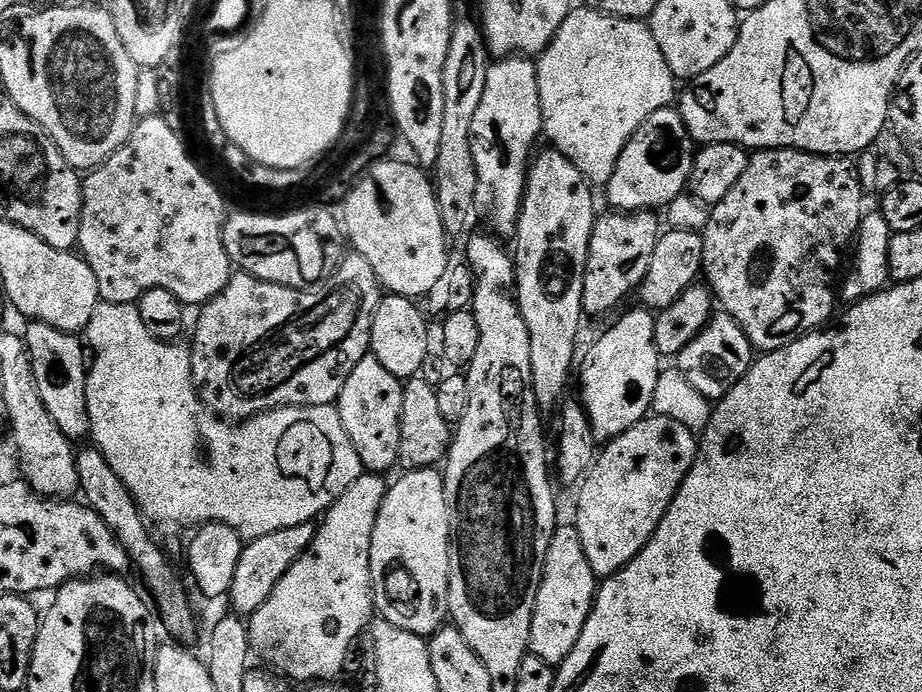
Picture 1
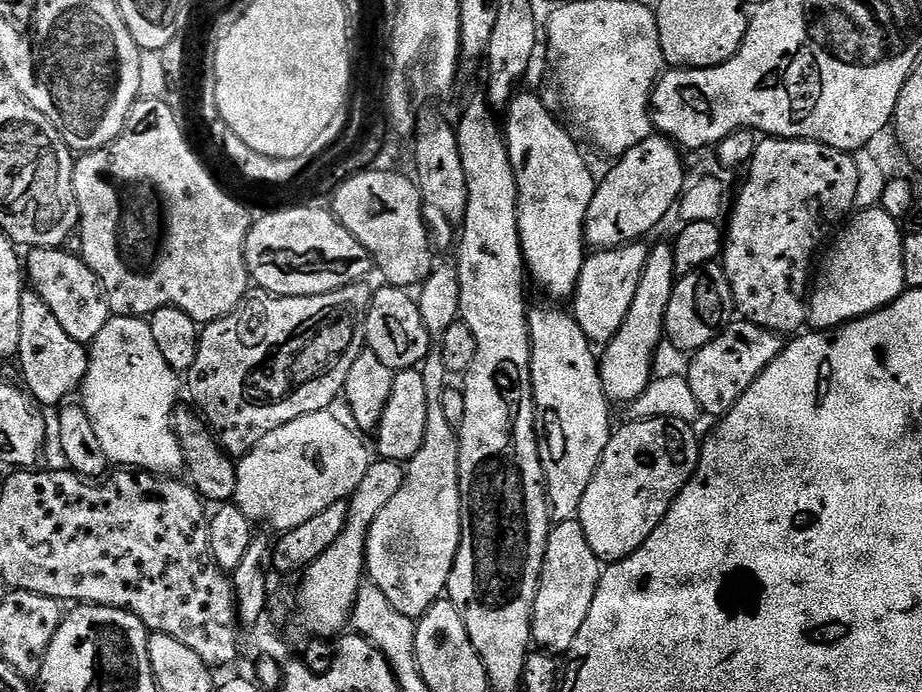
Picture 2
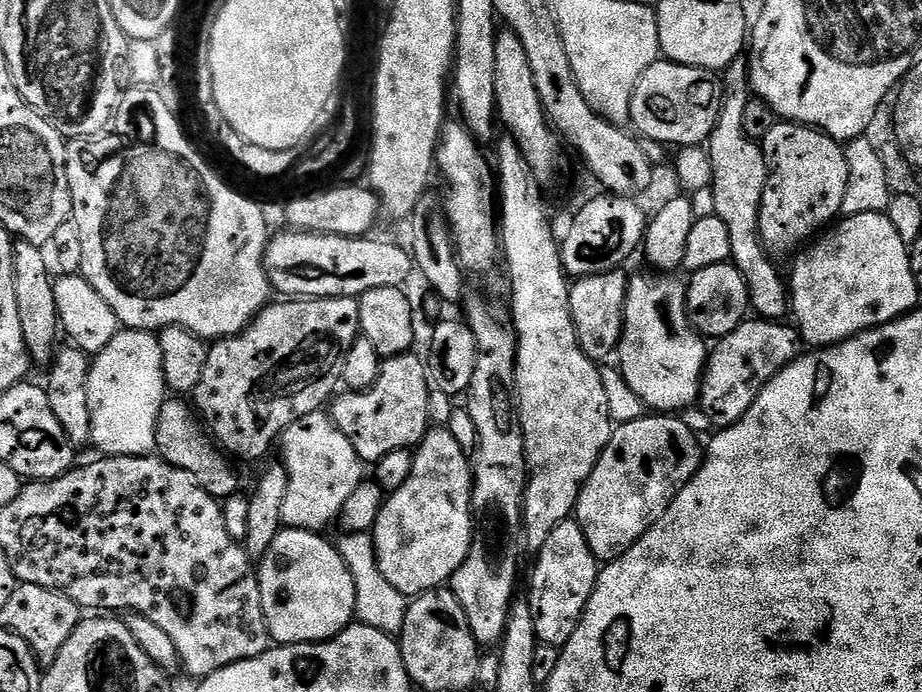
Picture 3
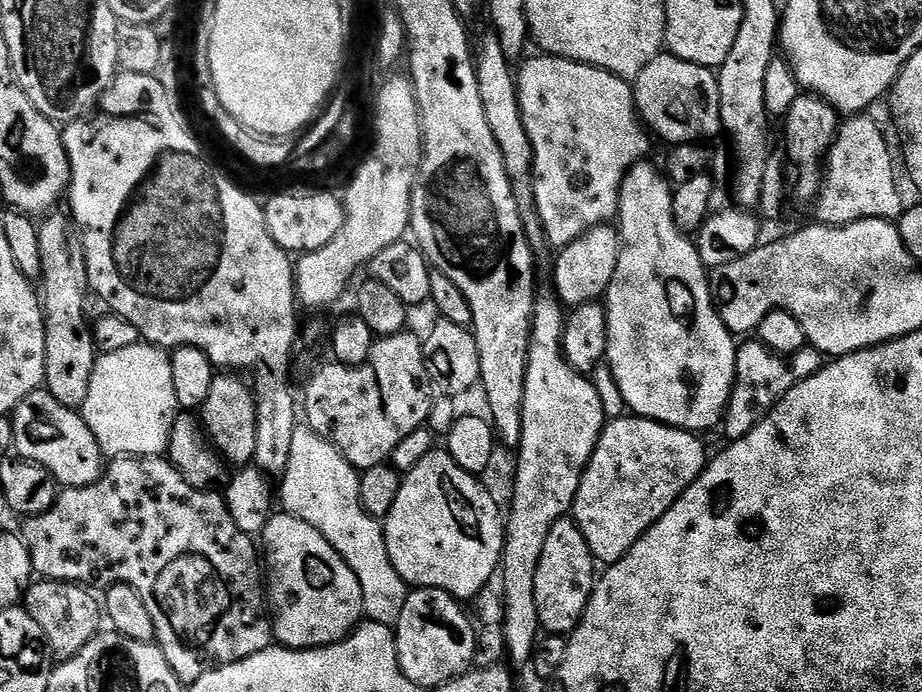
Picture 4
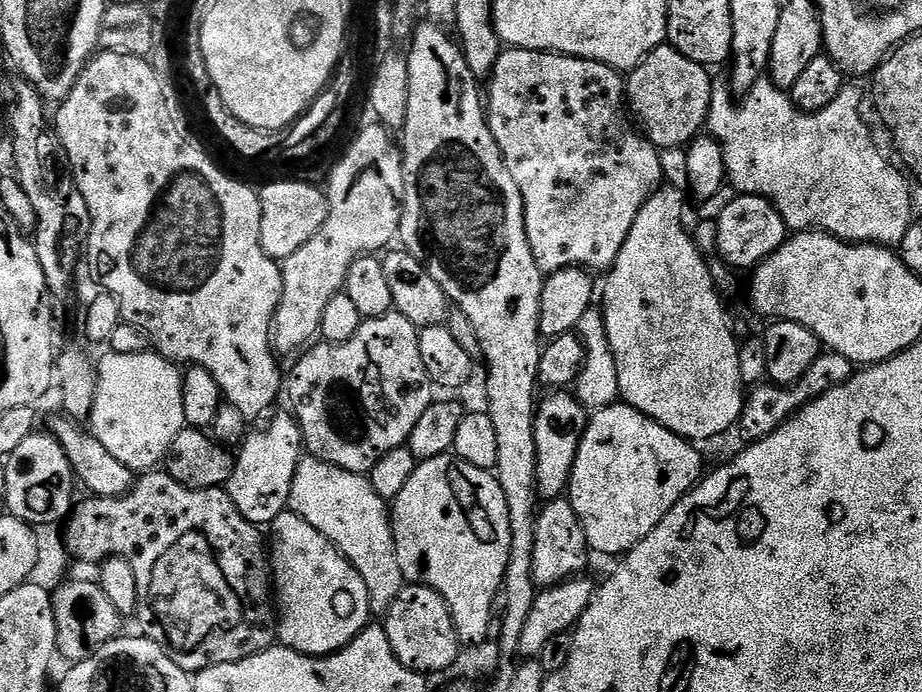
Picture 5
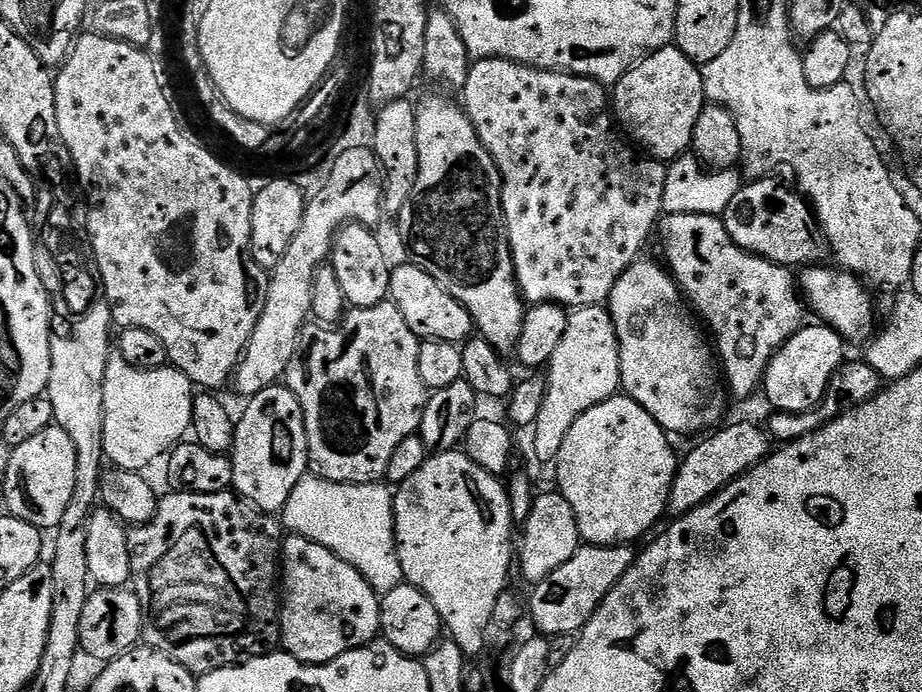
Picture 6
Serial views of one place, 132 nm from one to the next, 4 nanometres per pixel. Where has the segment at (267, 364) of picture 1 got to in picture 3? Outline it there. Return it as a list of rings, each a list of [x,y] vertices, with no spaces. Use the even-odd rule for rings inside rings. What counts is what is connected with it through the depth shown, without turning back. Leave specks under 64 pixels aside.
[[[329,296],[327,298],[288,298],[284,304],[269,303],[267,308],[261,310],[256,315],[256,319],[248,325],[244,331],[239,332],[237,336],[225,336],[222,340],[217,340],[208,349],[208,357],[206,358],[206,367],[202,373],[202,382],[198,382],[194,393],[194,408],[202,417],[203,423],[206,425],[208,432],[214,437],[217,445],[229,457],[237,456],[240,460],[260,460],[268,452],[268,447],[272,443],[279,441],[283,437],[284,432],[294,422],[298,422],[302,418],[306,418],[306,414],[314,414],[321,411],[337,395],[338,389],[341,387],[344,379],[344,367],[346,366],[346,354],[350,354],[350,346],[354,346],[354,342],[361,335],[360,331],[360,302],[359,299],[351,296]]]

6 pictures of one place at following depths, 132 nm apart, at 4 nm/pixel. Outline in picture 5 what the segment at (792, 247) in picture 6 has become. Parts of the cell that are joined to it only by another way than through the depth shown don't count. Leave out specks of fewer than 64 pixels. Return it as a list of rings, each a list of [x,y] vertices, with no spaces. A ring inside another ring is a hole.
[[[739,194],[733,197],[733,200],[721,210],[720,217],[715,217],[715,251],[720,252],[719,259],[729,269],[748,268],[747,270],[752,270],[784,245],[784,241],[790,235],[790,230],[784,225],[782,214],[778,214],[778,210],[766,198]]]

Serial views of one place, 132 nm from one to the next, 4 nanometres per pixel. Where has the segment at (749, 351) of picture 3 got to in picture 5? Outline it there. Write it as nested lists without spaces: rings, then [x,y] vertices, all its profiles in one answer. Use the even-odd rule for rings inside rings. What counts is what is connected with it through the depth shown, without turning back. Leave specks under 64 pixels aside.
[[[831,350],[821,351],[820,356],[814,358],[810,370],[806,370],[806,374],[802,374],[802,378],[798,378],[796,384],[785,386],[763,382],[764,384],[758,385],[753,392],[751,389],[744,397],[738,432],[741,432],[748,442],[755,442],[774,434],[774,430],[783,426],[799,408],[805,408],[814,398],[826,394],[826,390],[845,384],[852,377],[853,371],[854,365],[850,362],[850,358],[842,358],[842,354]]]

